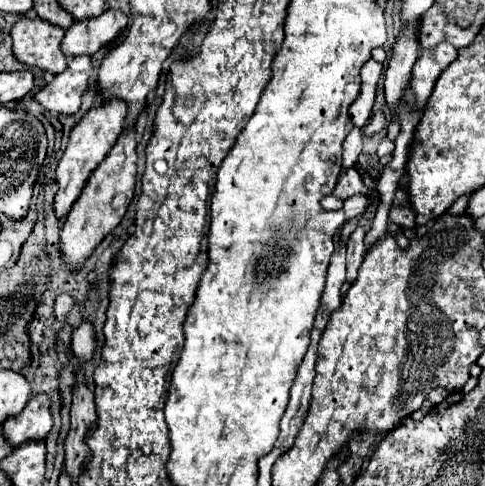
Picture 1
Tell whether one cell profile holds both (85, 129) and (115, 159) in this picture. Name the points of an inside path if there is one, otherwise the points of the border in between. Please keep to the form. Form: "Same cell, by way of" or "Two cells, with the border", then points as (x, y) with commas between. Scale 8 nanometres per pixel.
Two cells, with the border (63, 219), (68, 215), (74, 202), (80, 197), (94, 168), (104, 160), (106, 154), (114, 147), (118, 136), (125, 127)

